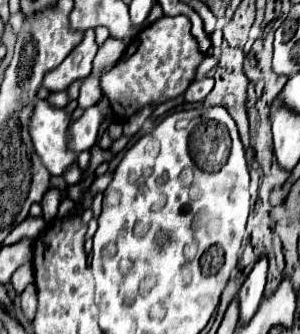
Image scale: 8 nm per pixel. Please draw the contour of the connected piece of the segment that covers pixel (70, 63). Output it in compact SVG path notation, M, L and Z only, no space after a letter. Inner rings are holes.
M87 30L79 46L71 50L69 56L55 70L49 70L49 74L45 74L43 86L49 92L59 92L59 90L67 90L73 80L87 78L91 72L91 62L97 54L97 48L99 46L95 42L95 30Z

